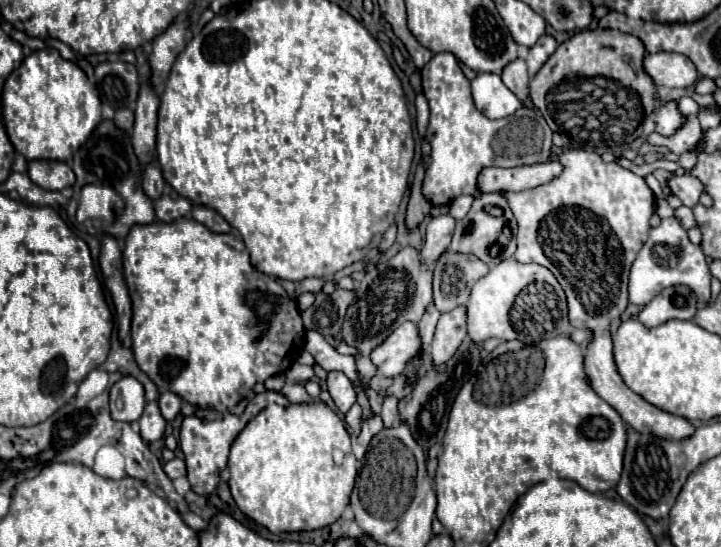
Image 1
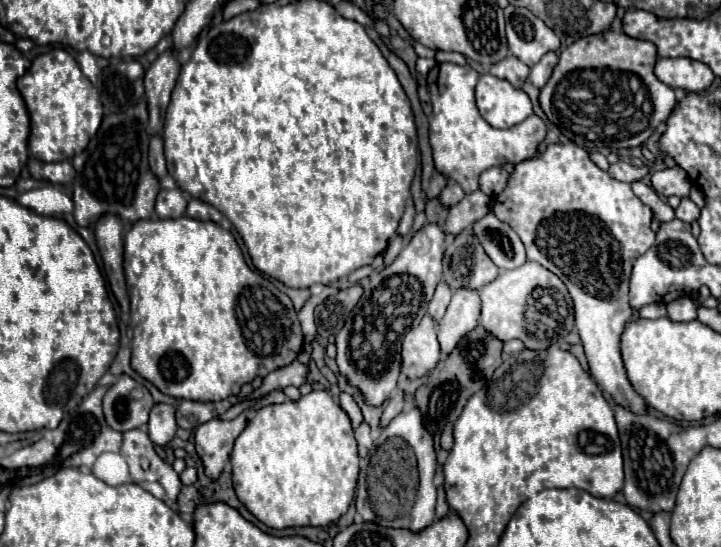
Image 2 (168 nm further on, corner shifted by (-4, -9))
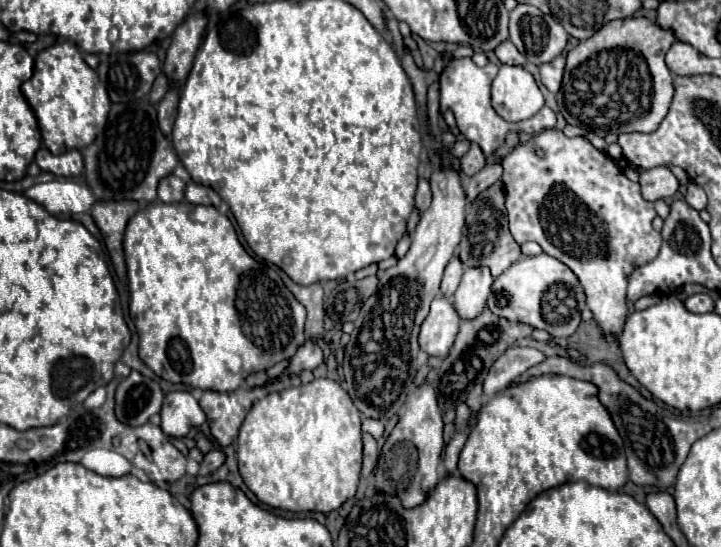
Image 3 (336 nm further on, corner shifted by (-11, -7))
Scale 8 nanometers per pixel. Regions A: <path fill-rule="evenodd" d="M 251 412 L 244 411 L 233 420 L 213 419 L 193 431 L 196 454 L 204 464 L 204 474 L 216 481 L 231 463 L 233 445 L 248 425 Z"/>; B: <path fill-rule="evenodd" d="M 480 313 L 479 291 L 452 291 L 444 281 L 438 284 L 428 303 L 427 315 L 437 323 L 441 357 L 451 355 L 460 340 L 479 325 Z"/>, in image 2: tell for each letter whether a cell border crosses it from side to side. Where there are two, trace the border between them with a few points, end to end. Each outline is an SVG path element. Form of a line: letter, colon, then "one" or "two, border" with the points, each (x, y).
A: one
B: two, border (453, 291), (443, 316), (438, 323)

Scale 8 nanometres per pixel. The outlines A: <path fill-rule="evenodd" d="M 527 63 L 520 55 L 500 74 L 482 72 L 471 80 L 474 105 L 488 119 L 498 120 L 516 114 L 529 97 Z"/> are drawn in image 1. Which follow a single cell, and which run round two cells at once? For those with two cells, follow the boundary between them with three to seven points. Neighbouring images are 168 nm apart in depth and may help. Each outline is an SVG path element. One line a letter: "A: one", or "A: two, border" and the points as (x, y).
A: two, border (499, 74), (501, 80), (523, 101)

